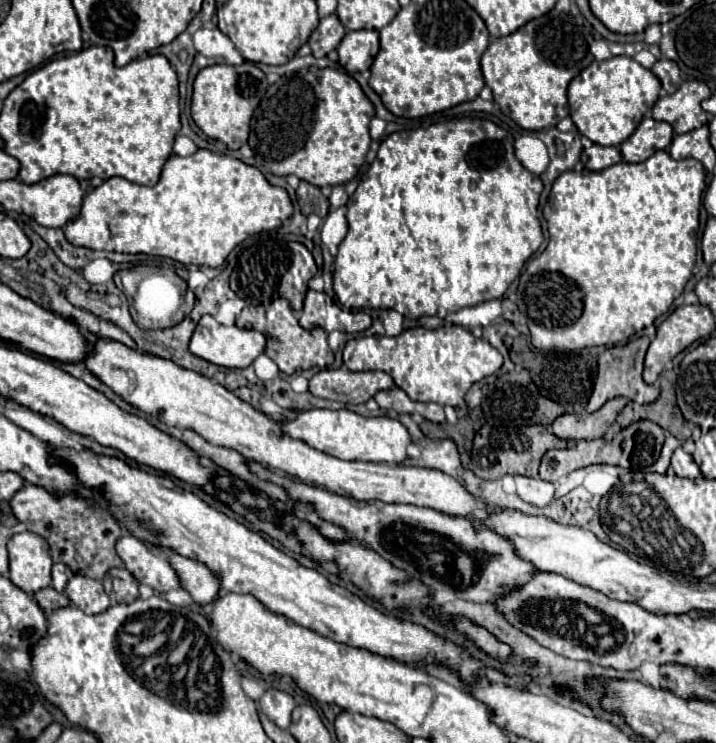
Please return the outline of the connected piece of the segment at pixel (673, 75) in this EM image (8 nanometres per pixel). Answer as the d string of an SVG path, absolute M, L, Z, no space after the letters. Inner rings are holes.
M659 59L651 71L659 77L663 89L667 93L675 93L675 89L679 89L679 83L681 83L681 77L679 77L679 67L675 61L669 61L669 59Z

